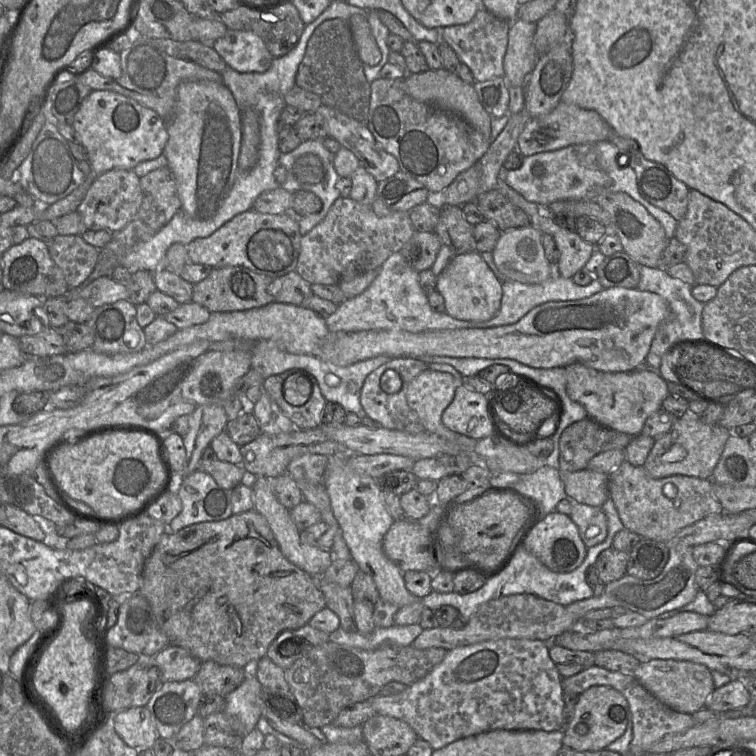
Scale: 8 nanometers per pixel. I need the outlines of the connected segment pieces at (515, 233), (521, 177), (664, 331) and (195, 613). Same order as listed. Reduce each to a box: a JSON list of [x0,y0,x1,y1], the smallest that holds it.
[[492,226,554,285],[498,140,678,240],[636,266,705,371],[138,509,326,669]]

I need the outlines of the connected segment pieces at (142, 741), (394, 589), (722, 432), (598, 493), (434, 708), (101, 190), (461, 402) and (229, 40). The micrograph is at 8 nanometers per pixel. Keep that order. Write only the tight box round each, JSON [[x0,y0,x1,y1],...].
[[111,706,158,749],[324,452,420,608],[643,412,730,479],[559,469,610,506],[368,638,565,750],[76,169,142,234],[441,384,496,440],[212,29,274,73]]

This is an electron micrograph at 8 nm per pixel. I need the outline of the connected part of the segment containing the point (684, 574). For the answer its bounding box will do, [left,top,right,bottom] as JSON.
[566,539,699,621]

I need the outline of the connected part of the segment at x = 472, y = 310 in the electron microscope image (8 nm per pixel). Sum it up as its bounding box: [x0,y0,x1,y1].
[435,251,502,321]

